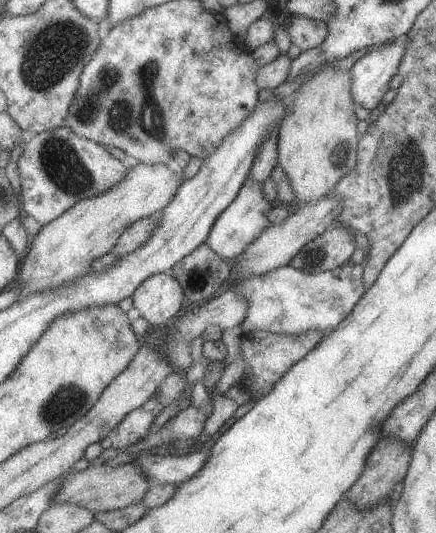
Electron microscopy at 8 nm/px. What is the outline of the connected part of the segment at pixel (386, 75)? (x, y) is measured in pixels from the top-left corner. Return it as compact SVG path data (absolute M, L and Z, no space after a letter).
M406 37L394 40L382 47L374 47L368 54L358 59L351 67L352 72L352 94L356 104L374 110L380 106L384 94L390 90L390 80L394 75L400 74L402 58L406 56Z

